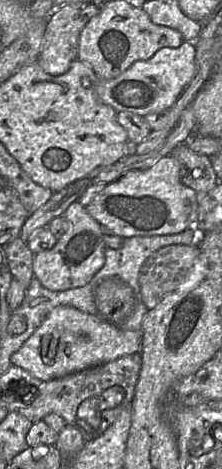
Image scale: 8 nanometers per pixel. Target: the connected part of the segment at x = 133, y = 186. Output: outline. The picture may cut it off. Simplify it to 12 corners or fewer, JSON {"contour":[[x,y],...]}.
{"contour":[[172,155],[107,184],[85,209],[123,238],[197,227]]}

